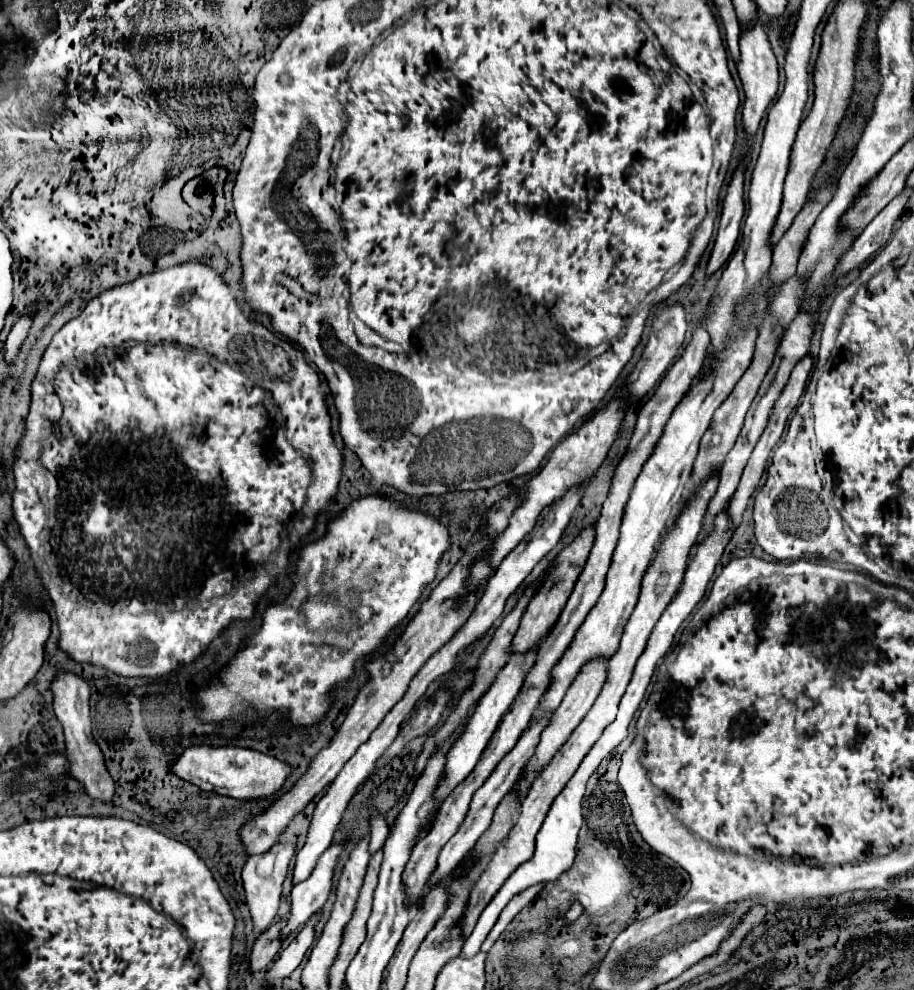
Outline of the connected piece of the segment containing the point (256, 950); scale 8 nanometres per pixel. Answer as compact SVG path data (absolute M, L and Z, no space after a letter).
M282 918L280 922L272 924L268 930L264 930L258 940L254 942L254 948L250 952L250 970L252 972L262 972L268 968L268 964L272 964L276 952L280 950L282 942L278 938L278 930L286 924L286 918Z

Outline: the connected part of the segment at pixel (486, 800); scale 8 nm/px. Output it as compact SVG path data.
M546 716L546 718L540 720L538 724L528 726L528 730L520 736L518 744L500 760L500 764L494 768L494 772L488 776L488 780L476 790L476 796L474 796L472 802L470 802L470 810L468 810L464 822L460 824L460 828L458 828L458 832L452 836L452 840L448 840L448 844L442 848L442 852L440 852L440 856L438 856L436 872L432 874L428 886L434 886L434 884L438 884L442 878L446 878L446 876L460 864L460 860L464 858L464 854L466 854L470 848L474 848L476 840L484 834L484 828L488 828L488 824L492 824L492 812L496 810L496 804L500 804L504 792L508 792L508 788L512 788L512 784L518 780L518 776L520 776L524 764L528 762L528 758L532 756L532 752L534 752L538 740L540 740L540 732L542 732L542 730L546 728L546 724L548 724L548 718L550 718L550 716Z

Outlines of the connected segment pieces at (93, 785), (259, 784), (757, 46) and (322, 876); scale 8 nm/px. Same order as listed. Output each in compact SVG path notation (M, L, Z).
M58 674L56 682L54 682L54 712L56 712L56 718L64 726L70 776L84 786L84 790L86 790L86 794L90 798L110 804L114 800L116 788L114 788L112 776L106 770L104 754L102 754L100 746L96 744L96 740L92 736L88 700L90 700L90 688L88 688L88 684L82 678L78 678L74 674Z
M188 746L172 764L172 772L186 780L196 784L202 790L210 790L216 794L232 796L232 798L260 798L260 796L272 796L290 774L290 766L266 756L256 750L248 748L234 748L234 746Z
M760 24L752 26L750 30L744 30L740 34L740 62L738 62L738 74L744 86L744 94L746 94L746 102L744 102L744 110L742 110L742 128L746 132L746 142L752 144L756 130L760 126L760 120L766 112L766 108L770 106L770 102L776 98L778 92L778 64L776 64L776 56L768 44L766 32Z
M340 844L330 846L320 856L310 878L292 888L292 894L290 894L292 906L290 906L290 914L288 914L288 928L284 928L286 938L294 930L304 926L310 920L310 916L314 916L322 908L322 904L326 902L330 888L332 888L332 872L334 872L334 866L338 862L340 850L342 850Z

